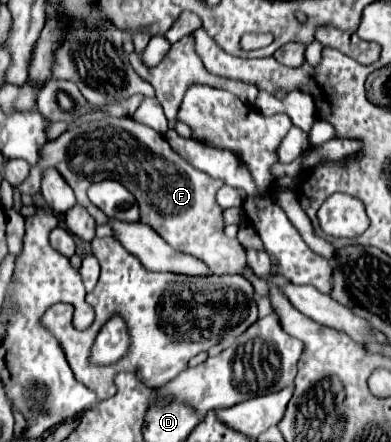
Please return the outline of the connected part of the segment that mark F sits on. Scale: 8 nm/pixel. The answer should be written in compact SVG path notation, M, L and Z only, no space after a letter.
M101 118L69 128L59 138L49 140L43 146L39 166L31 168L31 174L17 186L17 190L21 194L37 194L41 170L45 166L59 168L73 192L83 184L83 180L89 182L89 178L91 182L121 182L137 198L141 220L149 224L171 248L203 260L211 272L239 274L245 266L243 246L223 234L223 216L219 204L215 202L215 194L223 182L179 158L171 150L169 142L149 126L135 122L133 118Z

